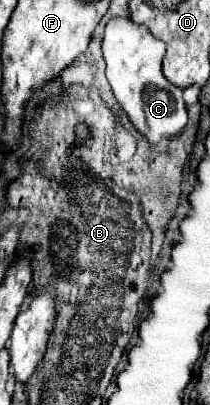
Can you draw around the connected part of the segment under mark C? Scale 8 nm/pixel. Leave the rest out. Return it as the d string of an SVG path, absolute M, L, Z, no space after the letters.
M114 17L104 27L102 53L114 97L136 129L146 135L150 143L158 143L162 137L176 137L186 125L186 105L182 101L182 89L172 85L162 73L166 43L154 37L146 25L138 25L128 17Z

